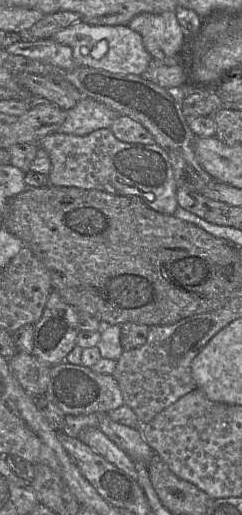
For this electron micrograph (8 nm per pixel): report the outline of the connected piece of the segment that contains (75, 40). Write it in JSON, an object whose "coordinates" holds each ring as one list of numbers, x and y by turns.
{"coordinates":[[82,20,57,31,51,37,60,44,72,48,78,65,102,69,117,74,142,75,152,59,141,35,128,25,90,25]]}

